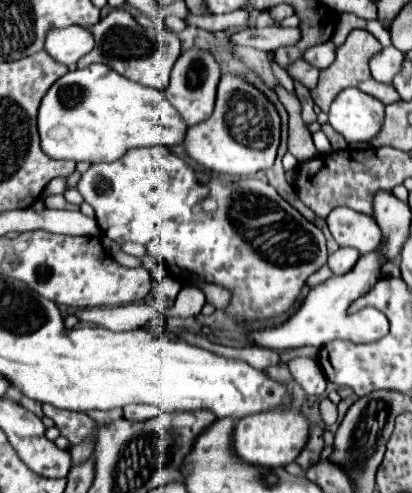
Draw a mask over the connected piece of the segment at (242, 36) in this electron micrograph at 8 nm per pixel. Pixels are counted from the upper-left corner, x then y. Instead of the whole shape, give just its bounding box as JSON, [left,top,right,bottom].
[232,28,300,52]

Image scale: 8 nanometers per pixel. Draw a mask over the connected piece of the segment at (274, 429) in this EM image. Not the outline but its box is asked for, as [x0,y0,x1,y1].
[230,408,310,468]

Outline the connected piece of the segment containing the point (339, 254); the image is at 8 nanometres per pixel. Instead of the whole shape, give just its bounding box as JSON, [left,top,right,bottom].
[326,248,360,276]

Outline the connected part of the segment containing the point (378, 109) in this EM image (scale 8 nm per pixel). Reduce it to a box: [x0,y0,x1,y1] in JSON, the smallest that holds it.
[328,88,384,142]

